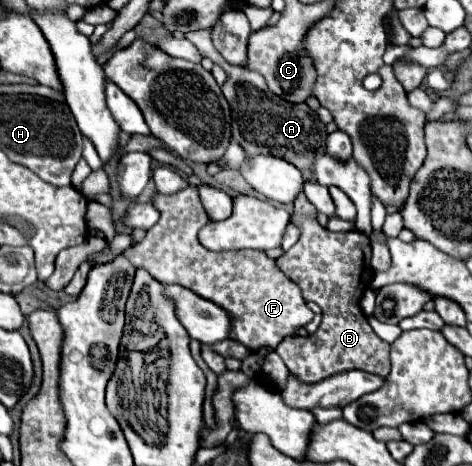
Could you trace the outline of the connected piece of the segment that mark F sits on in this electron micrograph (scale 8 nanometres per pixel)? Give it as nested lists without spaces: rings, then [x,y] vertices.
[[[189,186],[177,194],[165,196],[165,194],[157,194],[153,198],[153,204],[157,206],[157,210],[161,212],[159,222],[155,224],[155,228],[147,230],[147,236],[135,244],[129,246],[123,256],[127,256],[127,260],[135,266],[135,268],[145,268],[151,272],[151,276],[155,276],[159,282],[163,284],[179,284],[185,286],[189,290],[193,290],[195,294],[223,306],[227,312],[231,312],[231,324],[233,324],[233,340],[239,340],[241,344],[245,344],[251,352],[259,350],[261,346],[269,346],[271,350],[275,350],[275,346],[289,334],[295,334],[295,328],[305,326],[307,322],[311,322],[313,312],[309,310],[309,306],[305,304],[301,290],[295,282],[291,282],[277,266],[275,260],[267,258],[265,252],[261,250],[231,250],[231,252],[213,252],[207,250],[199,244],[199,224],[207,224],[207,212],[203,210],[203,204],[199,200],[197,188]]]

